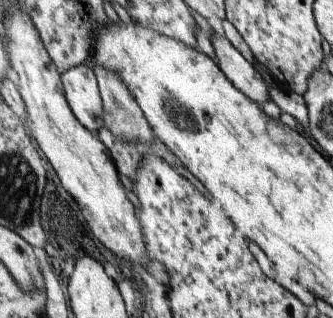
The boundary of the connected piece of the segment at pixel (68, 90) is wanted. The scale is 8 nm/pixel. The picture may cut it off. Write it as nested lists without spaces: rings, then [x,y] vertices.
[[[76,65],[61,73],[65,95],[74,115],[90,131],[98,131],[105,125],[104,104],[98,87],[96,73],[90,67]]]

